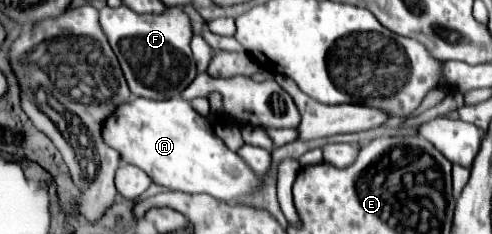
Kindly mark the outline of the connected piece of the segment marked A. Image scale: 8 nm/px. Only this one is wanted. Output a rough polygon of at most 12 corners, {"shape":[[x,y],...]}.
{"shape":[[181,97],[119,105],[101,127],[153,183],[237,203],[249,165]]}

